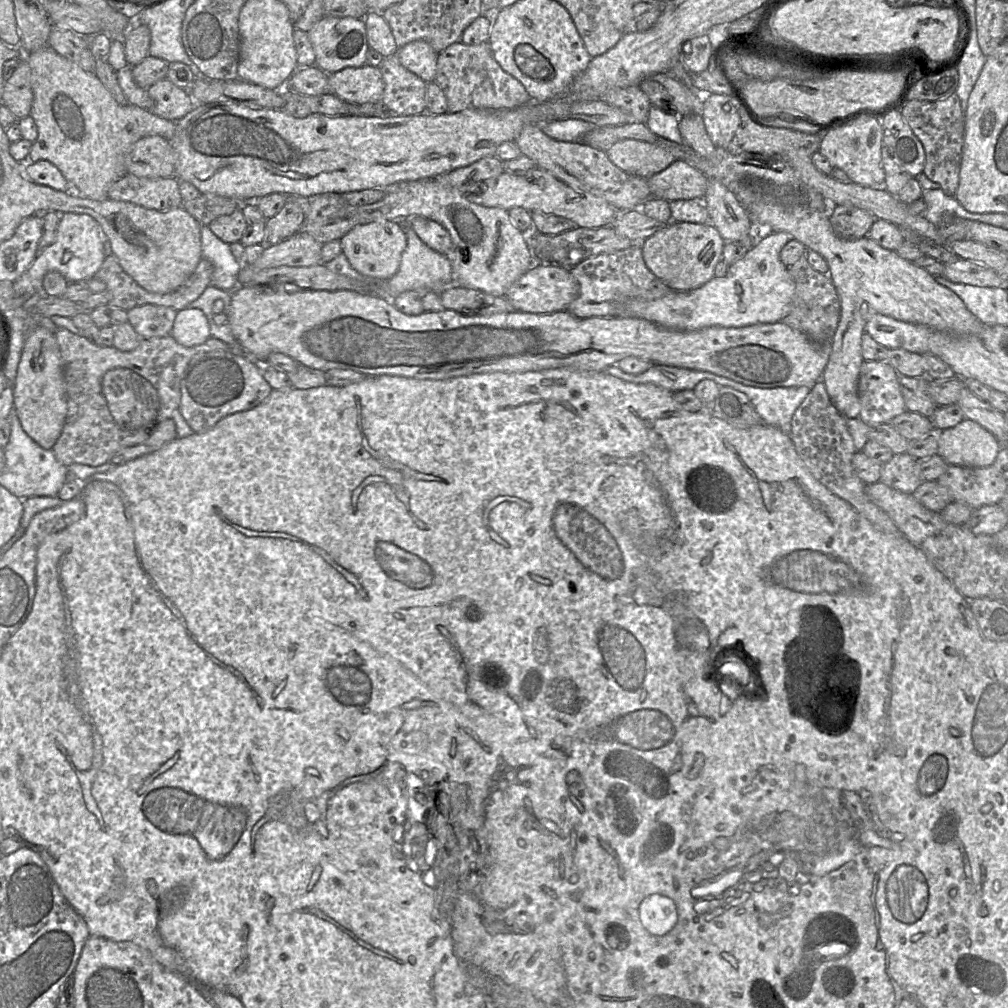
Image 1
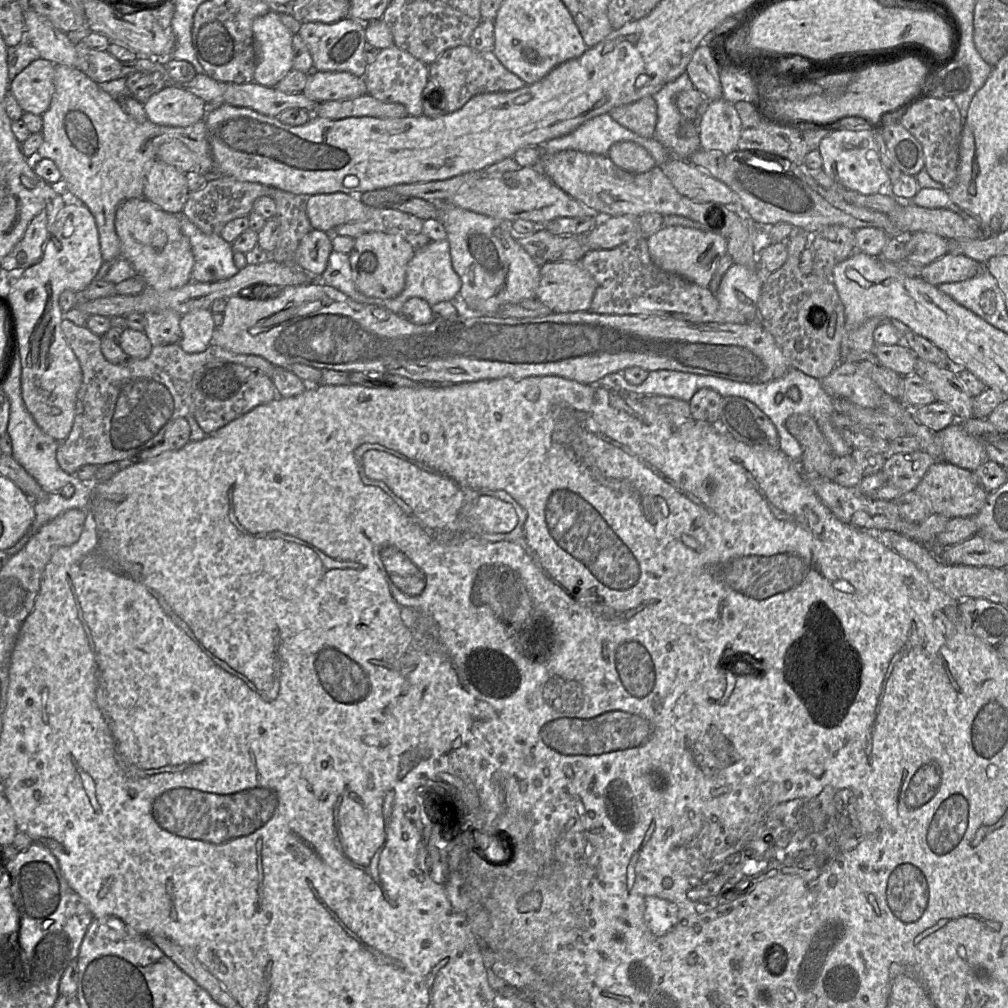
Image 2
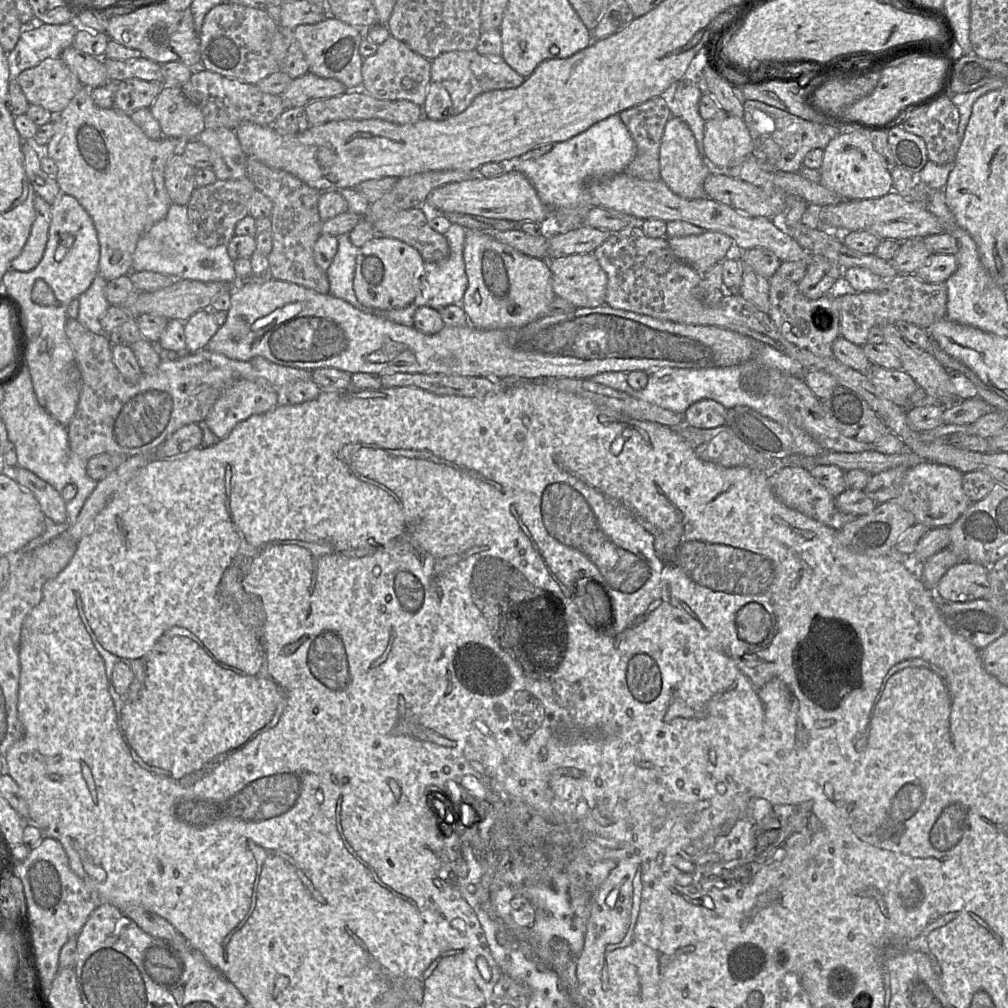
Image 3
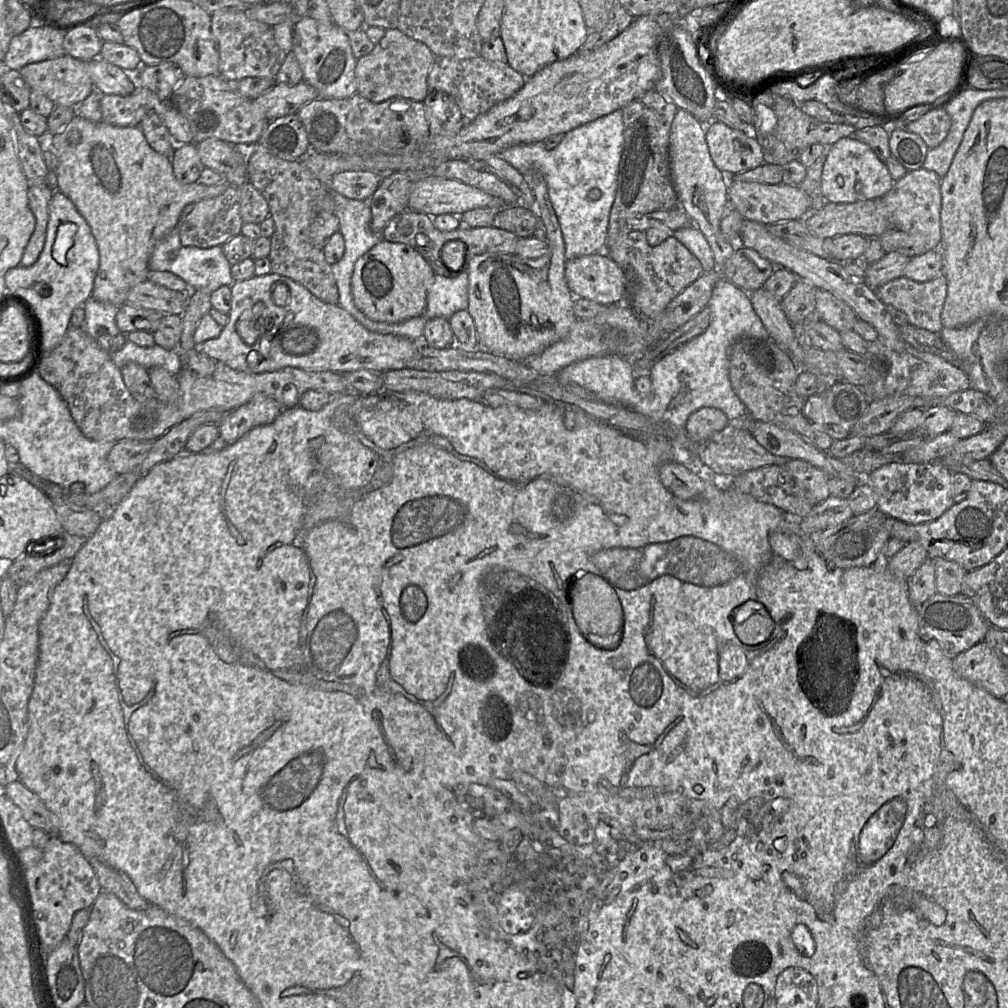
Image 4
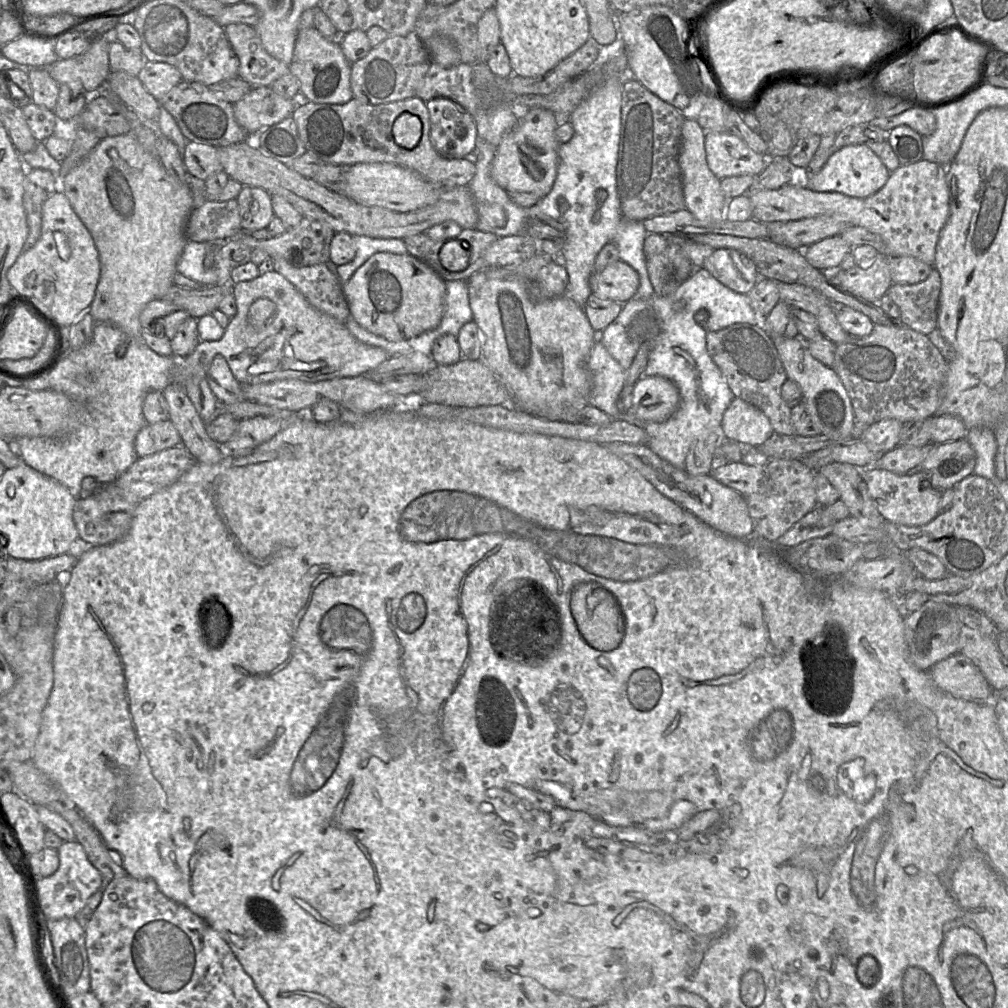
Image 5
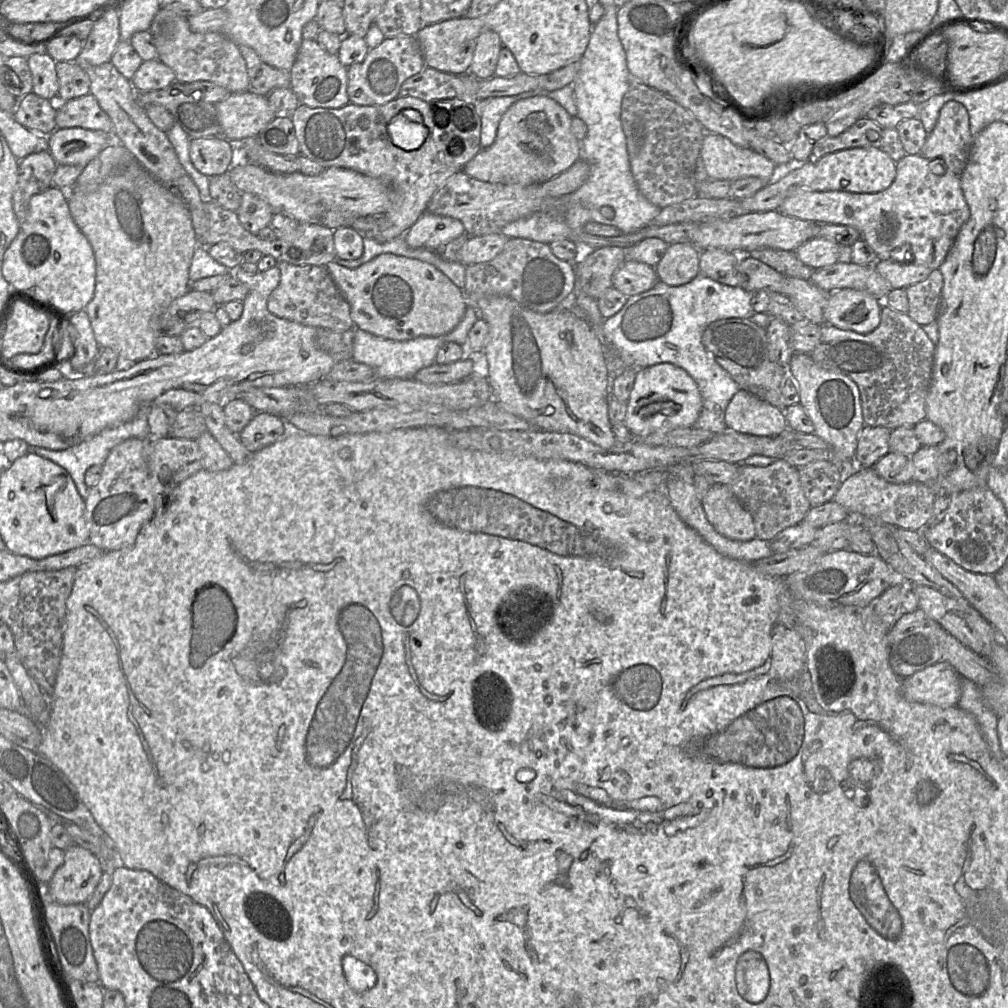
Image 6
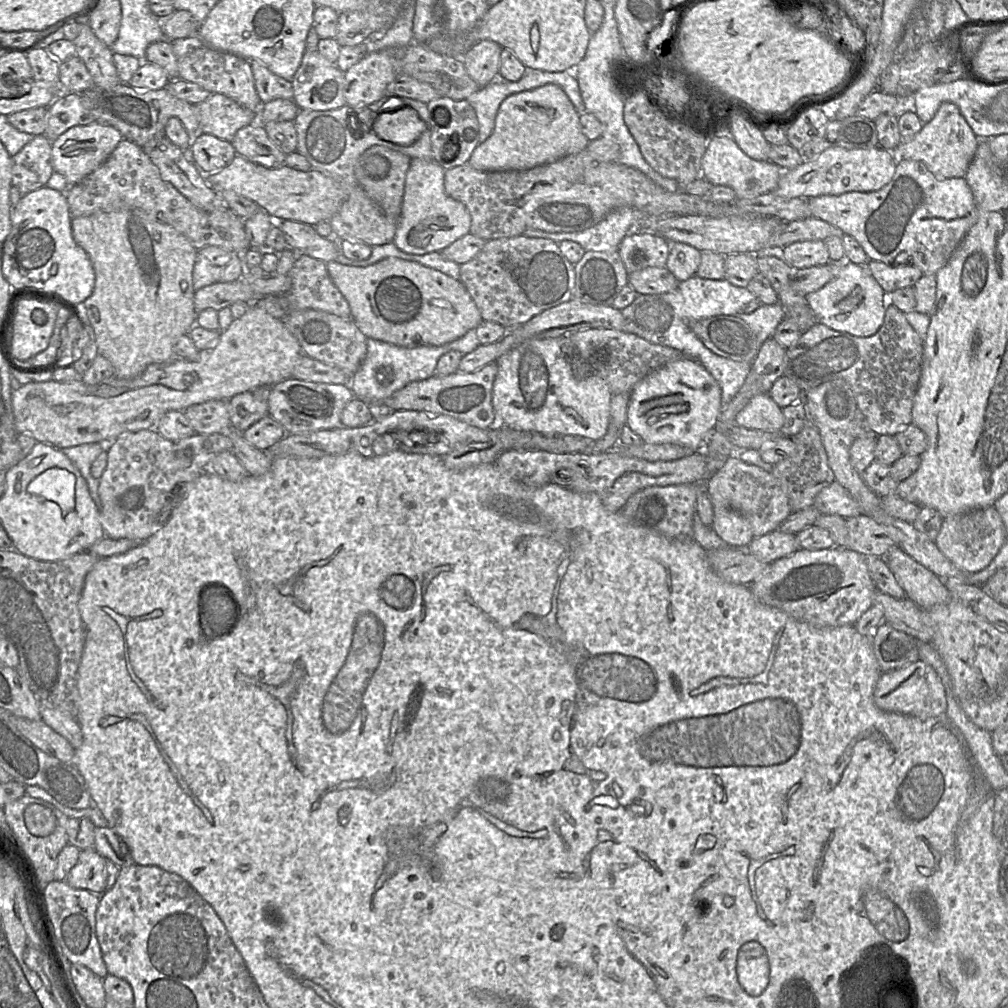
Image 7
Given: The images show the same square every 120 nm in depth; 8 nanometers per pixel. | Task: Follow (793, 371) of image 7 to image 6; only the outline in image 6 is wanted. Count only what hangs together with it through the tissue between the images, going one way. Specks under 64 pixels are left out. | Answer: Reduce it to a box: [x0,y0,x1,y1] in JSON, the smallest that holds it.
[809,305,935,430]

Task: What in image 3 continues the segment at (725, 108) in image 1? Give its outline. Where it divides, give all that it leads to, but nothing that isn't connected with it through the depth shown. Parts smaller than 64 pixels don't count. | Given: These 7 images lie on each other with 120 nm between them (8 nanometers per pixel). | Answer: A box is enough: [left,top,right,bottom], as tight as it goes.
[703,114,753,169]

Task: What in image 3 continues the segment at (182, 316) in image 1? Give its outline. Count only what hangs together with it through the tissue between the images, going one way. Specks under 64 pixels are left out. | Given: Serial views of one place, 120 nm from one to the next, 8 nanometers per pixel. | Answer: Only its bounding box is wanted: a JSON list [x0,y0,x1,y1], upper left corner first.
[183,309,219,354]

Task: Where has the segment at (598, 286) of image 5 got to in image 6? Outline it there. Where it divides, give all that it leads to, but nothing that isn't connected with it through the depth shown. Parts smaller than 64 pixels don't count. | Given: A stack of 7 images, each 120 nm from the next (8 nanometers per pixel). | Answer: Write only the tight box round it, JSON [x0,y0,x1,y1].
[612,261,658,297]

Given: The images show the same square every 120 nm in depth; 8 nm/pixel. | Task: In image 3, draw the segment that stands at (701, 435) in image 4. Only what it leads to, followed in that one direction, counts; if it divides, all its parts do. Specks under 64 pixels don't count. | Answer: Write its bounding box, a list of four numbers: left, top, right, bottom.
[684,399,726,429]

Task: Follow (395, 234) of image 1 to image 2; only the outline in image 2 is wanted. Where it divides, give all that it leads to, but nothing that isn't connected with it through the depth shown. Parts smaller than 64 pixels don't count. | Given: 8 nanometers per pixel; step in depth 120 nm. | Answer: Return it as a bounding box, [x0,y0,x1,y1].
[349,232,415,297]

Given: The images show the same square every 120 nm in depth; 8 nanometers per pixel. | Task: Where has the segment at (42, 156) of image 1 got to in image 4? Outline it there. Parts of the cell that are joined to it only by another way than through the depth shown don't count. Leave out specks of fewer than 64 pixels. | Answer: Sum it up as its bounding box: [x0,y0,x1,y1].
[45,115,250,307]

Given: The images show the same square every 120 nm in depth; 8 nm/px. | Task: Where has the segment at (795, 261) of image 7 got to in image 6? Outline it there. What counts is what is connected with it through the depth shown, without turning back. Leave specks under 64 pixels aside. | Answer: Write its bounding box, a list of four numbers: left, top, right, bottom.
[794,237,839,270]

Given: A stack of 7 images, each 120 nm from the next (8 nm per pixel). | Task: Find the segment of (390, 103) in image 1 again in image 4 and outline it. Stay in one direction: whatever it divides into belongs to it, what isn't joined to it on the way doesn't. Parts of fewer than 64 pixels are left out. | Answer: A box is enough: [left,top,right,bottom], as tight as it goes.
[357,28,434,102]

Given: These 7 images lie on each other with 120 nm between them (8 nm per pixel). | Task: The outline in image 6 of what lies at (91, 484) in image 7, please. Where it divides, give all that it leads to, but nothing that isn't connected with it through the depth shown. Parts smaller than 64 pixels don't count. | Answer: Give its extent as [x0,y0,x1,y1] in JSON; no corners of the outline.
[30,406,150,500]

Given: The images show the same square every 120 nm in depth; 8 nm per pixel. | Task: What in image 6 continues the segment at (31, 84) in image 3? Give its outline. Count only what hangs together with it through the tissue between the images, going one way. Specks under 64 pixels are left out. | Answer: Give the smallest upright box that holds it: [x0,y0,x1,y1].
[75,5,120,67]

